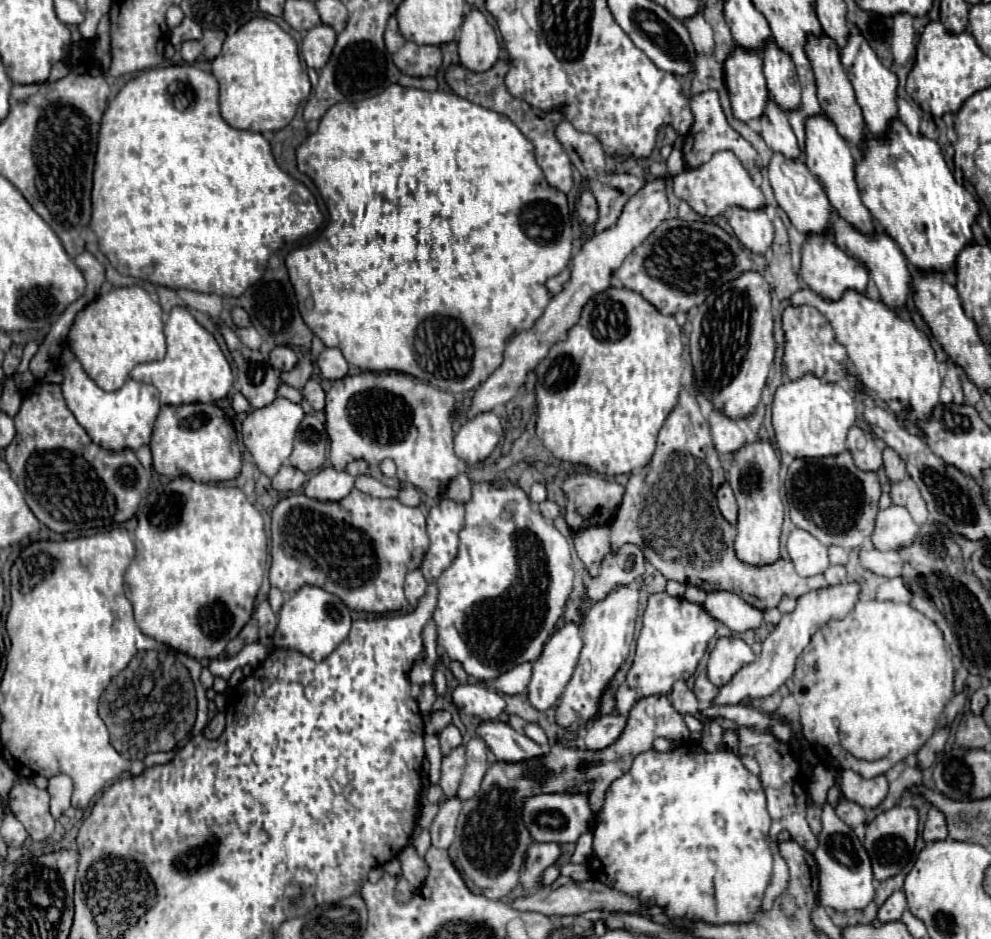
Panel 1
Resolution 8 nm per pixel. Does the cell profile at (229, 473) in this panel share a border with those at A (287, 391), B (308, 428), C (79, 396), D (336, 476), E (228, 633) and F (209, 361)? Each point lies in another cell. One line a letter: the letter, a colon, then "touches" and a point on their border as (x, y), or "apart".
A: apart
B: apart
C: touches (153, 426)
D: apart
E: touches (194, 480)
F: touches (187, 403)

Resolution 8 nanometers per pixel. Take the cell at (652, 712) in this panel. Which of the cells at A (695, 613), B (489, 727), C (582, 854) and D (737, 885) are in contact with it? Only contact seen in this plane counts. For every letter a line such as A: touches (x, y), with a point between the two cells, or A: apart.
A: touches (644, 697)
B: touches (520, 761)
C: apart
D: touches (619, 777)

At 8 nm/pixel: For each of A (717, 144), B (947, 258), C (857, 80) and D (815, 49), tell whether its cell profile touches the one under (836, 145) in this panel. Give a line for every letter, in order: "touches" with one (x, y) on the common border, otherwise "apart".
A: apart
B: touches (859, 192)
C: apart
D: touches (837, 130)

